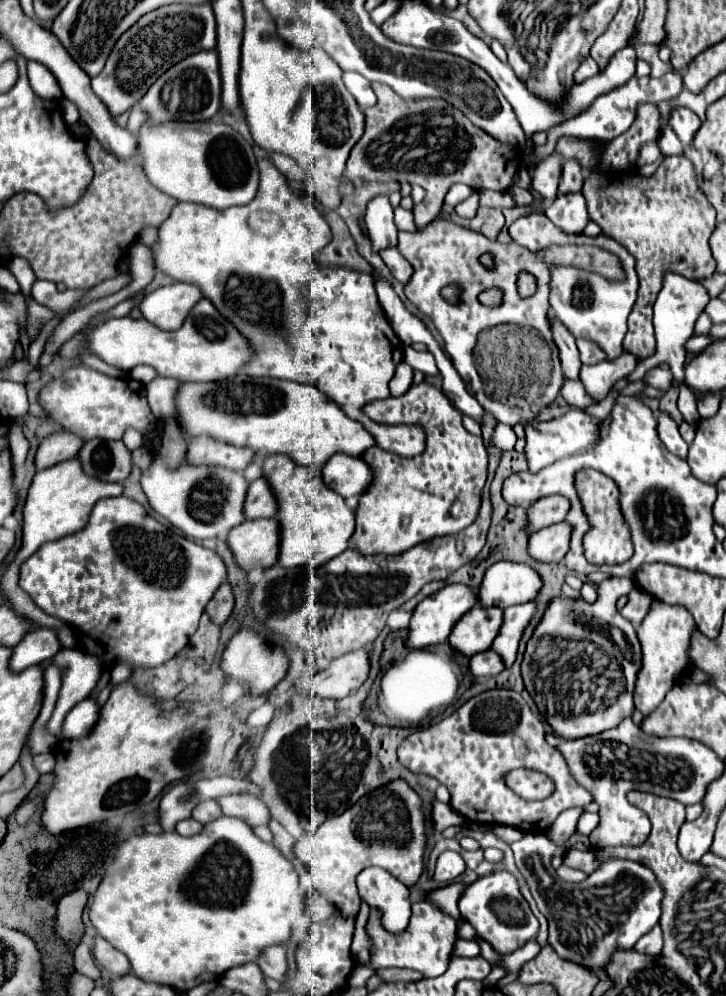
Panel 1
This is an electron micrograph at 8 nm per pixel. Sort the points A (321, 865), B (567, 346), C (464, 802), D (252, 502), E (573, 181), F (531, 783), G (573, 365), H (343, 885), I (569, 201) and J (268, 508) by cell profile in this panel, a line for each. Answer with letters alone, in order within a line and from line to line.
A H
B G
C
D J
E
F
I

